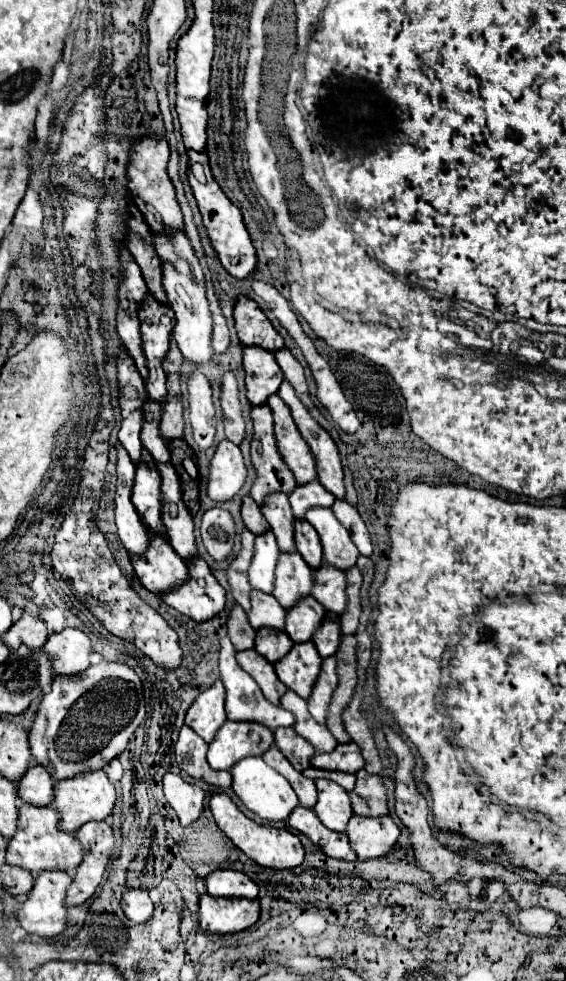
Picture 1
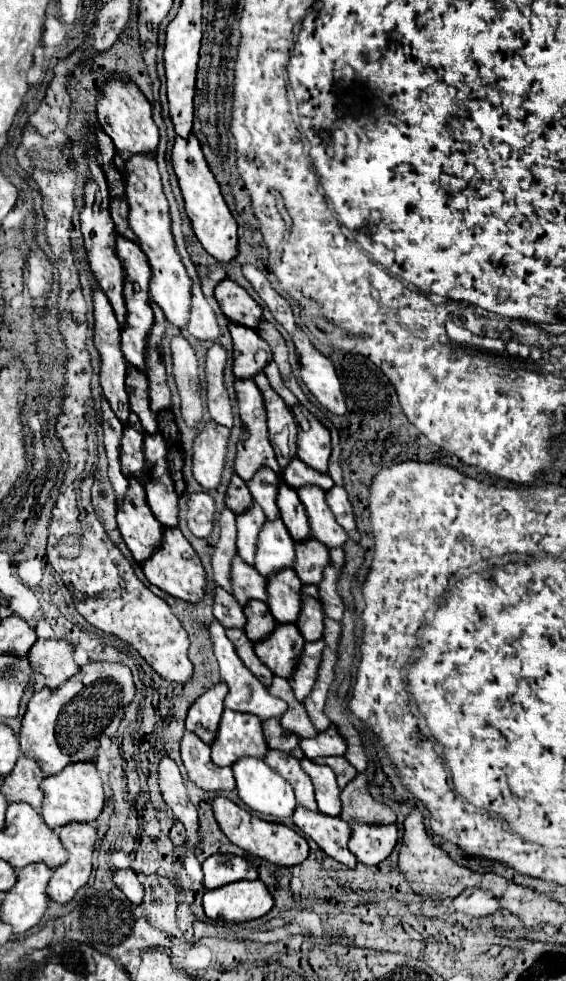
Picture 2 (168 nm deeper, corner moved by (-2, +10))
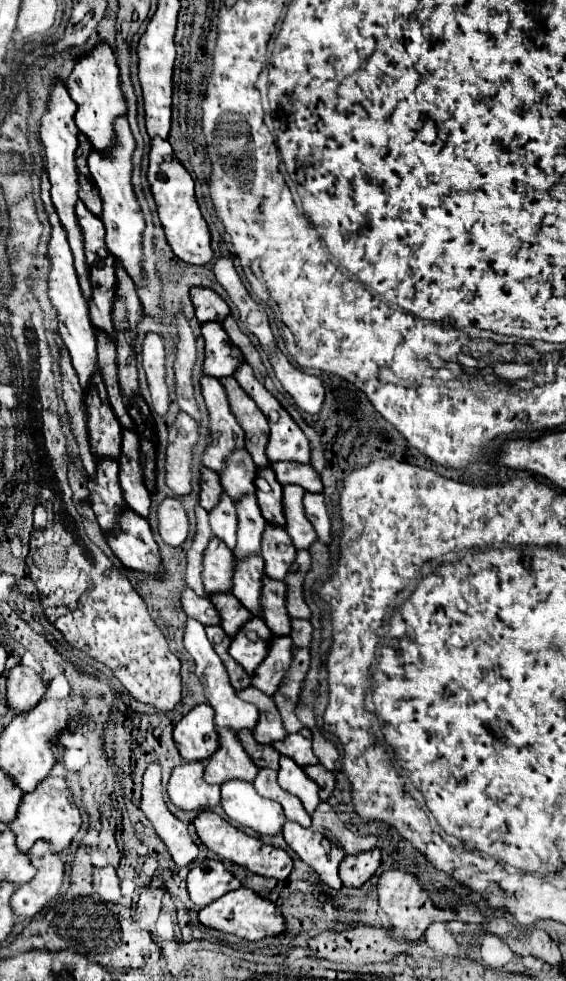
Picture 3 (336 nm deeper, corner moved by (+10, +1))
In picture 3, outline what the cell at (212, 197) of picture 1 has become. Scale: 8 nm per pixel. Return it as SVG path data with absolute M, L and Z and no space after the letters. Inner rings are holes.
M154 137L150 141L150 163L148 163L148 183L152 197L156 201L156 211L160 217L160 223L166 233L166 241L174 255L186 263L194 265L206 265L212 259L210 249L210 231L206 221L200 215L196 197L194 197L194 181L190 173L182 167L182 163L176 159L170 143L166 139Z

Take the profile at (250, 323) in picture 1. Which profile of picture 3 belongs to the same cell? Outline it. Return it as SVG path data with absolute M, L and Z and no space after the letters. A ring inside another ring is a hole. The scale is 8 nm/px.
M192 287L190 301L196 309L196 317L200 323L222 321L230 313L226 301L220 295L216 295L212 289L206 289L206 287Z

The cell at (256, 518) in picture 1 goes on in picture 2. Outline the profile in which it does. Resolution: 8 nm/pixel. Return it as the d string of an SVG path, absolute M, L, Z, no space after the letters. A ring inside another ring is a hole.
M232 476L232 482L230 482L230 488L226 492L226 506L232 508L236 514L242 514L250 508L250 504L254 502L252 494L248 492L248 486L246 482L240 478L240 476Z

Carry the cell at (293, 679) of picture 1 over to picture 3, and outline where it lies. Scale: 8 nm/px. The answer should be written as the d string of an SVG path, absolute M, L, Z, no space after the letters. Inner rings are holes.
M260 617L246 621L246 625L242 625L242 629L234 635L230 643L230 655L246 669L248 675L252 675L266 657L270 637L272 633L266 629L266 623Z

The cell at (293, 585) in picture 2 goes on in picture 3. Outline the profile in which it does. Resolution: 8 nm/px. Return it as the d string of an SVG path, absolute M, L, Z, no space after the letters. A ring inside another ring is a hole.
M250 555L244 559L234 557L232 593L246 605L252 615L262 615L260 609L260 587L264 575L264 561L260 555Z

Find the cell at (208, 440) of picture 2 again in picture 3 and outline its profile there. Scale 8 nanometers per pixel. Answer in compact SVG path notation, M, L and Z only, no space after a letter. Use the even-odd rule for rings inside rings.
M180 411L170 425L166 447L166 485L176 495L190 493L190 457L198 435L198 423Z

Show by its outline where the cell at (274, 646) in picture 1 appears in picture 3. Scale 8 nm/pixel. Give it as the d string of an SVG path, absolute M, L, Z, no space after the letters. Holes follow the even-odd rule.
M212 593L208 595L208 599L218 609L222 619L220 627L226 631L228 637L234 637L234 633L238 633L238 629L246 623L246 619L252 617L252 613L246 611L246 607L232 593Z

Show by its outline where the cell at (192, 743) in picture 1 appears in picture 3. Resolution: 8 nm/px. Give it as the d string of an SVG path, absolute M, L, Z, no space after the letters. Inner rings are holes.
M186 761L172 771L168 781L168 797L178 809L204 811L220 803L220 787L206 783L202 775L202 761Z

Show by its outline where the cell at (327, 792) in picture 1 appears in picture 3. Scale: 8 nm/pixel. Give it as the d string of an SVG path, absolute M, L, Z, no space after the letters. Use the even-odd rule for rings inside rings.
M284 755L280 757L278 783L280 783L282 789L296 795L304 803L304 809L308 813L314 813L314 809L320 803L318 785L314 785L314 781L310 781L310 777L306 777L304 769L298 767L290 757L284 757Z

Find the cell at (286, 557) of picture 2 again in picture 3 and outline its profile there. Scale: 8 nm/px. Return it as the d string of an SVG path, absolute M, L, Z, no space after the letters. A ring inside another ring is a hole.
M254 493L242 495L234 503L238 513L238 545L234 553L238 557L248 557L250 553L258 553L258 543L262 539L262 529L266 525L266 519L258 509Z

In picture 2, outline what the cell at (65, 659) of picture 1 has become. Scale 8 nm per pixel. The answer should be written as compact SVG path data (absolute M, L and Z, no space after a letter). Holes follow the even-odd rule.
M38 640L28 652L30 664L46 676L46 686L50 688L58 688L80 670L72 656L74 644L70 640Z

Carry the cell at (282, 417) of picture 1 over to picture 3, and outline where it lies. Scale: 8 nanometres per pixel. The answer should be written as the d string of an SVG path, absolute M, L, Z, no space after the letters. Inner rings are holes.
M222 377L220 383L228 395L230 411L234 413L238 425L244 431L246 451L250 453L252 461L256 463L258 469L270 465L270 461L266 461L264 457L266 437L270 435L270 427L266 425L266 415L254 405L250 397L246 397L246 393L242 393L242 389L238 389L238 383L234 381L234 377Z

